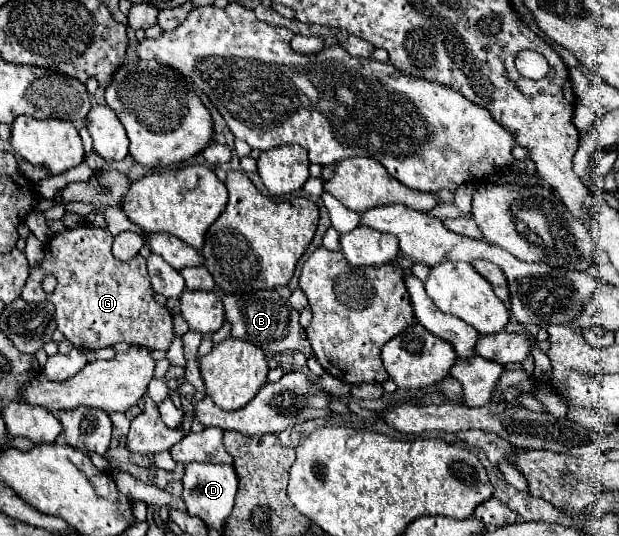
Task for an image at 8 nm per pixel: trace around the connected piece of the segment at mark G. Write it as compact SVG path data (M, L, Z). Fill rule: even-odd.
M77 225L73 229L65 229L57 235L53 235L47 245L45 245L45 257L37 267L31 267L29 279L23 287L21 297L27 303L37 303L37 301L51 301L55 305L55 321L57 329L79 349L89 351L89 349L99 349L99 347L111 347L119 341L125 341L129 345L143 345L149 349L161 349L167 351L175 333L173 333L173 317L167 311L165 305L157 303L153 299L153 287L147 275L147 265L145 257L139 253L129 259L129 261L119 261L111 253L111 243L113 235L107 229L99 229L93 225ZM53 273L57 277L57 289L47 295L41 289L41 279L45 275Z

